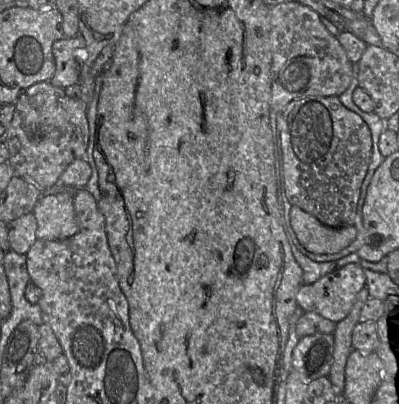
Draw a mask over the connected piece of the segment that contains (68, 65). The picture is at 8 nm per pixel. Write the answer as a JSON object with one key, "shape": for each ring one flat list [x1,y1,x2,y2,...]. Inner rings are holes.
{"shape":[[81,35,63,38,53,43,52,53,55,60,55,73,50,79,52,86,65,89,78,84,83,63,85,62,86,43]]}

